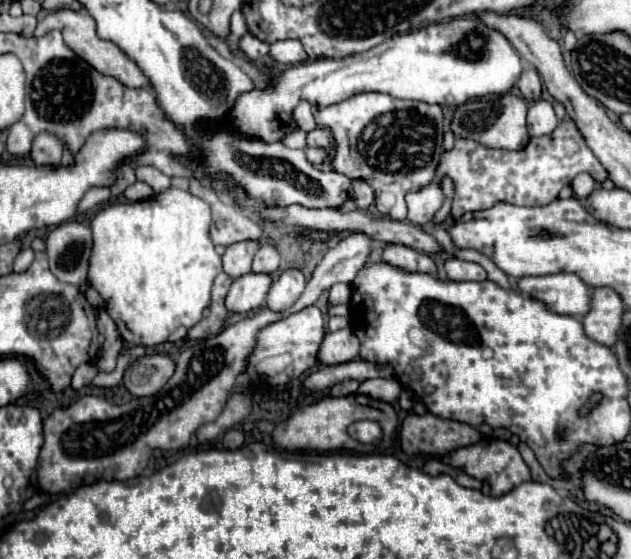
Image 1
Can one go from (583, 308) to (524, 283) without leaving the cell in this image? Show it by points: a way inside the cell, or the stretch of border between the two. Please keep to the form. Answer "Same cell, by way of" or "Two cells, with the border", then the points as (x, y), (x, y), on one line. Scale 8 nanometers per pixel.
Same cell, by way of (566, 286)

